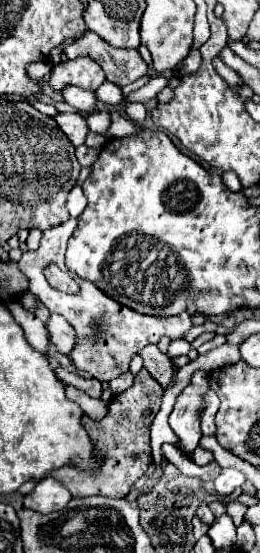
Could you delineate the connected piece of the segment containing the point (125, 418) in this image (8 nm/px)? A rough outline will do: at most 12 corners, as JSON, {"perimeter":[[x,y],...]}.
{"perimeter":[[140,370],[104,420],[82,418],[104,466],[52,472],[72,498],[126,498],[152,464],[164,388]]}

